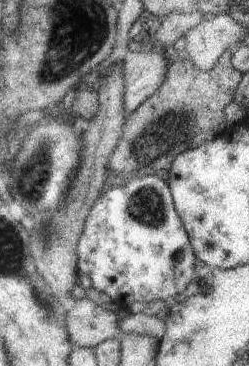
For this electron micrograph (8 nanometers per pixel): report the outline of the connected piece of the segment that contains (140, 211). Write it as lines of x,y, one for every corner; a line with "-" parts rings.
156,175
136,178
125,186
109,186
92,209
79,243
79,273
89,275
93,287
107,293
118,308
127,308
136,301
176,304
176,297
182,295
196,279
198,258
187,225
175,204
171,185

